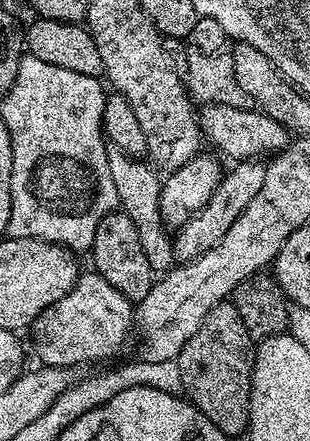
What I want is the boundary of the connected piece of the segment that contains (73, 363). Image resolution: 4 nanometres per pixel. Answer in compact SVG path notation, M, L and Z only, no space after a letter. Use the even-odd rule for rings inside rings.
M97 272L83 273L77 284L64 296L64 300L56 300L34 321L32 335L34 334L34 350L38 353L38 362L44 366L65 366L67 368L78 368L81 362L102 362L113 354L122 350L122 345L132 338L132 327L136 322L135 307L122 295L108 284L108 280L101 278Z

